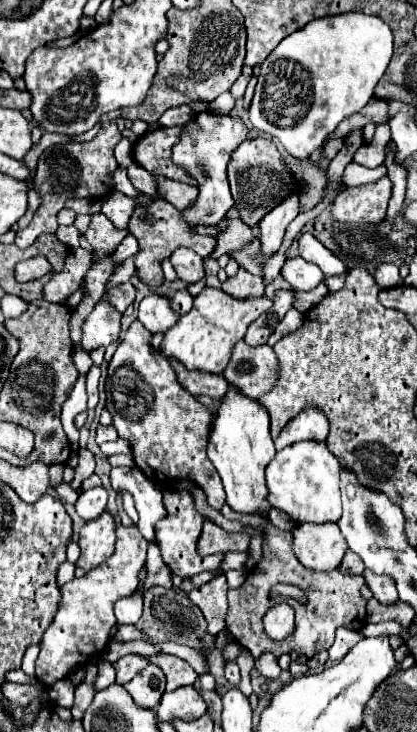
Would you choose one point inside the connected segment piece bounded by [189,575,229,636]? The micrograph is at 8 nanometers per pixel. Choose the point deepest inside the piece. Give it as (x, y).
(211, 598)

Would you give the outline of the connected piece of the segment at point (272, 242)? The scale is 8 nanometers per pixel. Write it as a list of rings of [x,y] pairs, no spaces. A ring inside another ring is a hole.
[[[293,192],[291,196],[287,196],[287,200],[283,200],[277,208],[273,208],[269,214],[265,214],[263,220],[259,222],[259,230],[261,230],[259,240],[261,240],[263,256],[271,256],[279,250],[283,236],[285,236],[285,228],[301,212],[299,200],[301,200],[301,194]]]

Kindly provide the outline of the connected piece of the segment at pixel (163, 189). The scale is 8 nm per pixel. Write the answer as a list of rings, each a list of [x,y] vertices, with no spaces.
[[[155,176],[155,188],[159,198],[167,198],[167,202],[171,202],[177,210],[183,210],[185,206],[189,206],[193,202],[193,196],[197,198],[197,190],[189,184],[177,182],[177,180],[167,180],[163,176]]]

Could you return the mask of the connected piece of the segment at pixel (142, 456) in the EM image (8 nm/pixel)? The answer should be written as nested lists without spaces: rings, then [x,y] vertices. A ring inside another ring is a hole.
[[[139,320],[129,326],[109,362],[105,392],[113,426],[117,428],[119,438],[131,442],[135,464],[145,472],[145,476],[163,484],[191,476],[207,494],[211,508],[221,510],[225,504],[223,484],[215,472],[215,466],[205,454],[213,414],[183,386],[179,386],[167,358],[153,350],[151,332],[147,332]]]

